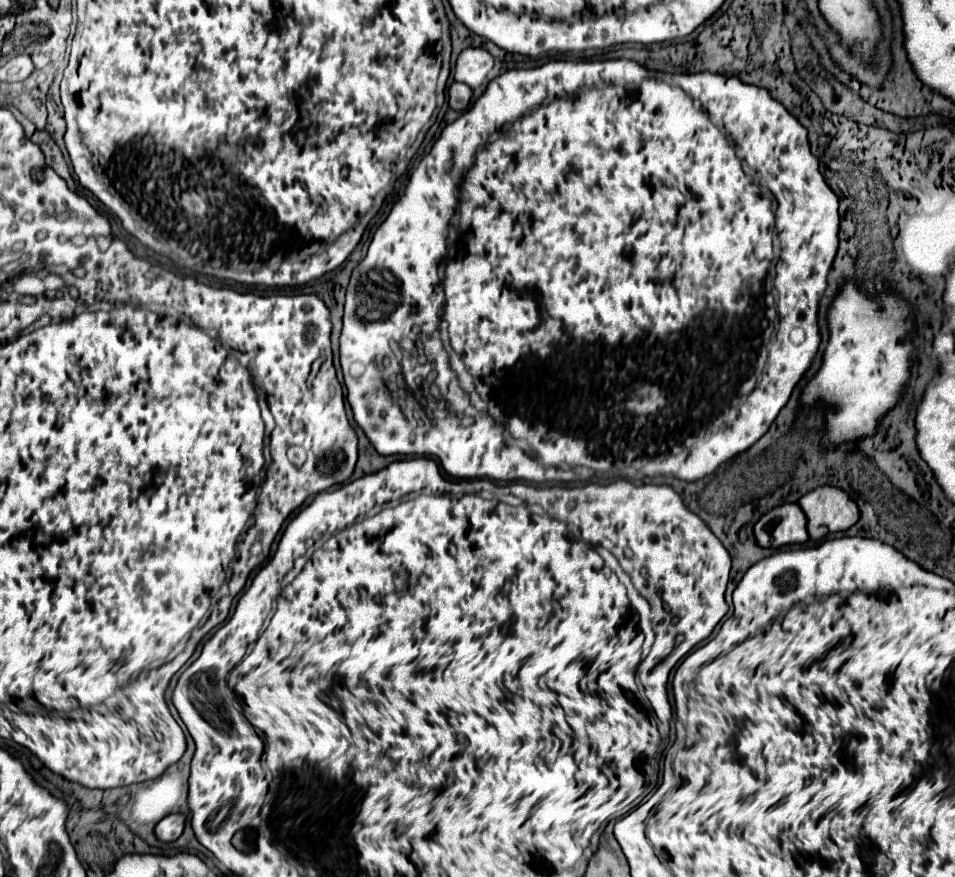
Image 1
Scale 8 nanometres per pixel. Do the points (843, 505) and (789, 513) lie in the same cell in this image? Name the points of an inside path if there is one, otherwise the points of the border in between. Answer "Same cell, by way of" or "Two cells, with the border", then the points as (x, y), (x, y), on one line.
Two cells, with the border (798, 503), (800, 505), (800, 508), (802, 508), (802, 510), (806, 513), (806, 518), (808, 519), (807, 529), (809, 539)

